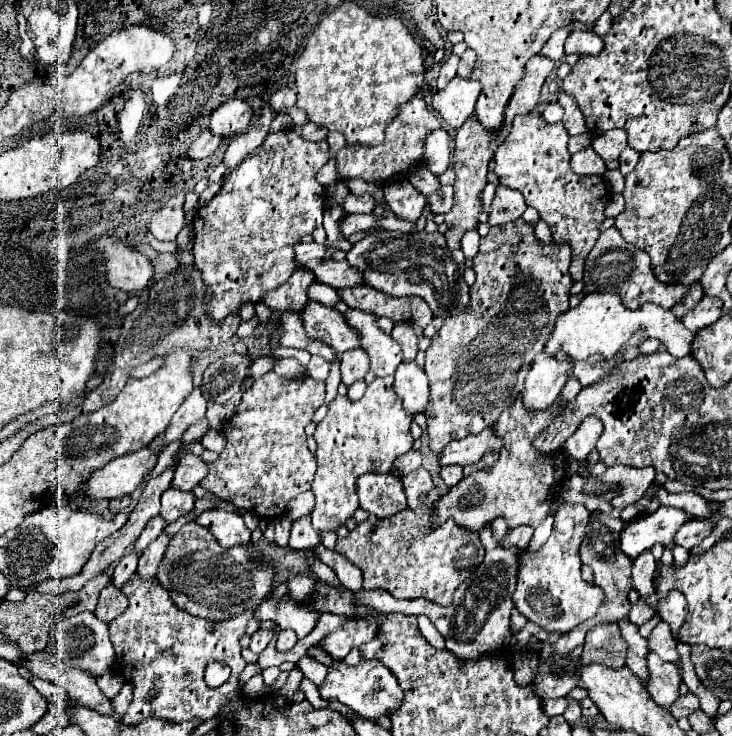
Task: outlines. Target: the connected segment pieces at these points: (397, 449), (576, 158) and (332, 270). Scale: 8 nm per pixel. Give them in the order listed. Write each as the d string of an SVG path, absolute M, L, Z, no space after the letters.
M375 378L367 386L361 400L353 402L347 396L337 396L329 404L327 416L315 428L317 442L317 472L311 482L311 492L315 494L315 508L311 512L313 526L319 532L337 532L353 512L359 508L357 502L357 478L365 472L391 472L393 460L411 450L413 438L409 434L409 424L413 418L403 414L399 396L393 390L393 378Z
M585 148L585 150L577 152L577 154L573 154L571 168L577 174L599 174L599 176L603 176L605 170L607 170L603 158L593 148Z
M323 258L323 260L311 260L305 266L307 270L315 272L315 278L323 284L329 284L335 290L343 288L355 288L355 286L365 286L365 278L361 270L355 270L353 266L347 266L347 262L335 262L333 258Z

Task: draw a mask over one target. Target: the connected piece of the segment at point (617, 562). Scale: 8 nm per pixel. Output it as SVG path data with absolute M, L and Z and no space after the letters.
M593 512L591 514L591 520L589 520L589 524L587 524L587 534L585 534L585 538L583 538L583 542L581 542L581 548L579 548L579 556L581 556L581 562L585 562L587 566L591 566L591 570L593 570L593 574L595 574L595 584L597 586L601 586L603 588L603 592L605 592L605 602L603 602L603 606L599 608L599 612L597 614L583 622L583 624L579 624L575 630L571 630L571 632L565 632L557 642L553 642L551 646L559 652L559 654L569 654L575 646L579 646L584 643L587 632L597 624L619 624L619 622L623 622L623 620L627 620L629 618L629 608L631 608L631 602L629 602L629 598L627 598L627 594L629 594L629 590L631 590L631 558L627 558L627 556L623 556L621 554L621 550L619 550L619 534L617 532L613 532L613 530L609 530L601 520L599 520L599 516L597 516L597 512Z

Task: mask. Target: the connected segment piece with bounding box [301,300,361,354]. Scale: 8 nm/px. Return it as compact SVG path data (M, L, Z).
M309 300L307 308L301 314L307 334L311 334L311 338L315 340L329 344L337 354L343 354L345 350L357 348L361 344L359 332L351 328L345 316L337 310Z

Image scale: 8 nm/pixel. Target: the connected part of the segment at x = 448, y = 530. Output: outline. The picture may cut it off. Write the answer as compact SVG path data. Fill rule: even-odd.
M425 496L421 498L421 504L417 510L405 508L391 518L377 518L371 514L365 522L361 522L355 530L351 530L347 538L339 538L337 552L347 556L355 566L363 570L365 590L383 588L383 590L389 590L395 598L419 598L421 596L421 598L447 606L453 598L455 588L465 580L465 574L475 570L475 566L481 562L479 558L485 552L485 548L481 546L479 534L469 532L453 522L447 522L437 530L429 530L431 508L423 508L423 500Z

